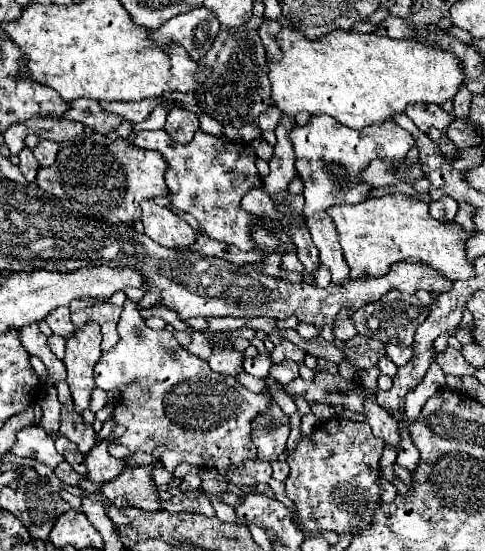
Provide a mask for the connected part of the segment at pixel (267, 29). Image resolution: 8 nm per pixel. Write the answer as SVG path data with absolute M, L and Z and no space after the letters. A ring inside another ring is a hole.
M266 19L264 23L262 23L262 27L258 29L260 31L260 37L262 37L262 43L264 43L264 49L266 49L266 55L268 57L282 57L282 51L280 51L280 45L278 45L278 41L276 41L276 35L280 33L280 29L282 29L282 25L280 25L280 21L278 19Z

